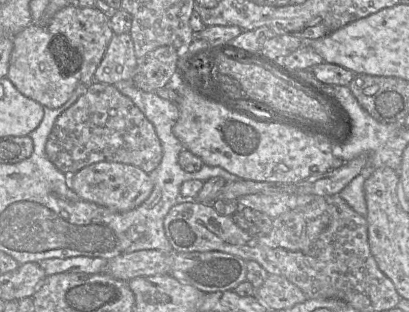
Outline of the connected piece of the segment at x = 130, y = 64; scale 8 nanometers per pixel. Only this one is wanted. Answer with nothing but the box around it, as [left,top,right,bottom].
[94,32,137,85]

